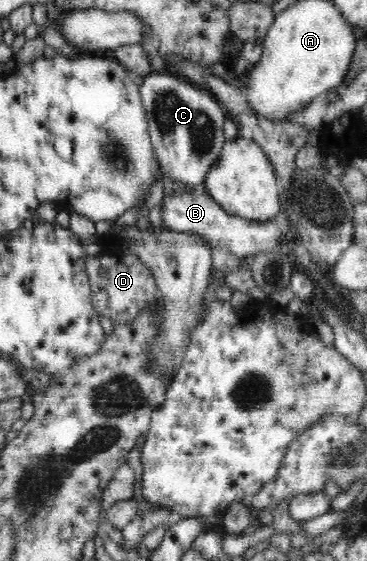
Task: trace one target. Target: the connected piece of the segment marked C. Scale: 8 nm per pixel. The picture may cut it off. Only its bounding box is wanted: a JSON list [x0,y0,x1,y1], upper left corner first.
[140,70,226,189]

